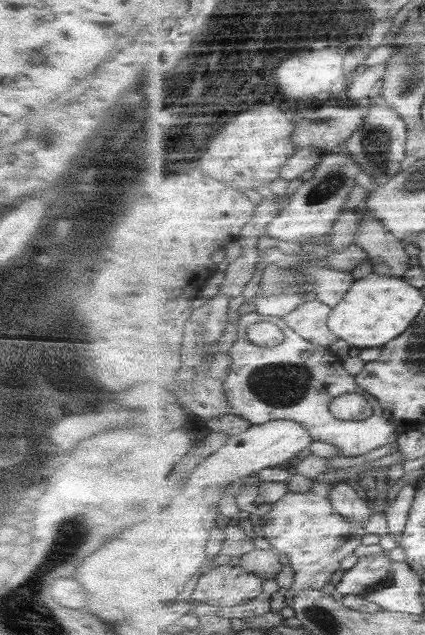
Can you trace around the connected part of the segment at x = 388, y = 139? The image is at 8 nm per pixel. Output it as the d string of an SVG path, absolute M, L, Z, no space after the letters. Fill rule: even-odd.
M375 99L370 107L372 110L364 117L364 125L350 137L343 148L354 160L358 160L358 164L366 170L366 173L376 178L377 185L382 185L403 171L402 164L409 155L407 150L409 125L405 122L405 118L388 104L380 105L380 102Z

